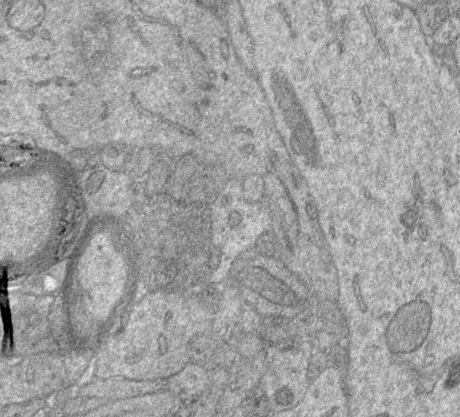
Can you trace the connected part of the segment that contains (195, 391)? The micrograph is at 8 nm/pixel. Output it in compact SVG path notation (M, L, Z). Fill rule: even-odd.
M193 362L167 379L167 390L181 401L201 395L208 387L209 377L205 367Z

